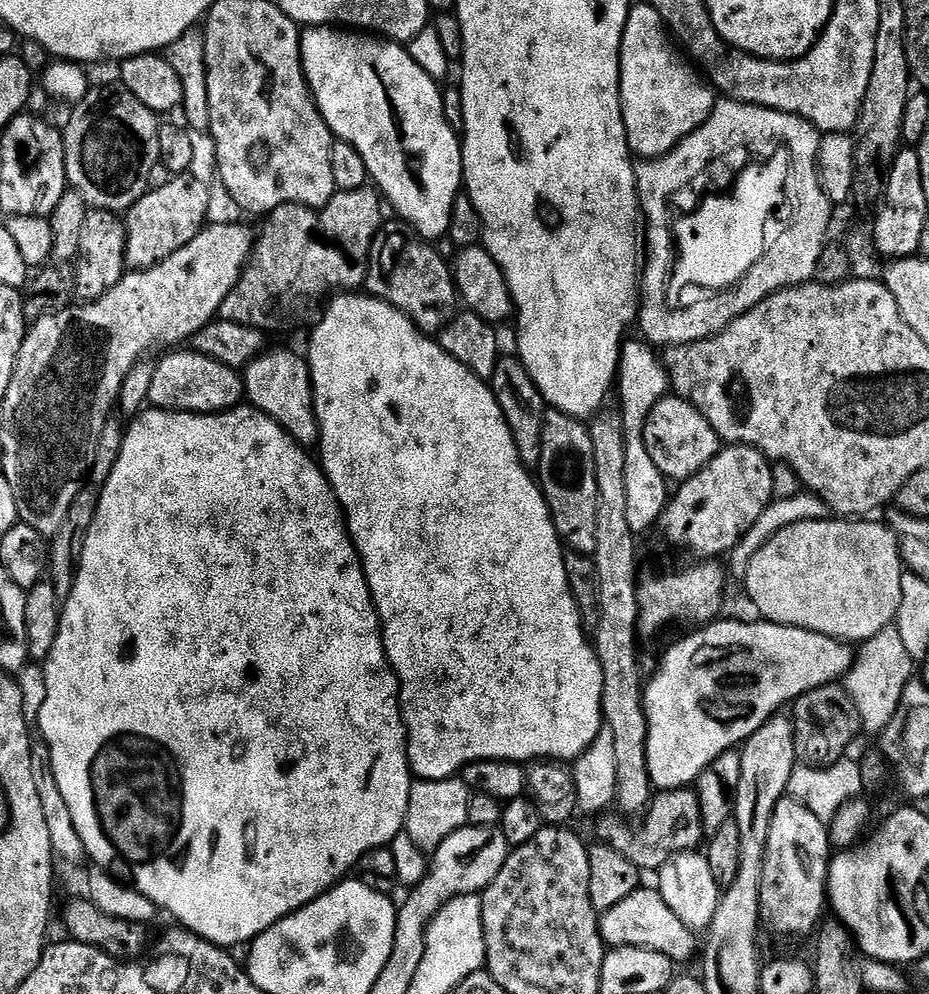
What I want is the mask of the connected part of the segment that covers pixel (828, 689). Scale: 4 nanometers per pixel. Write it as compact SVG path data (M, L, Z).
M833 682L826 686L811 688L805 696L801 696L799 700L795 701L794 708L800 711L800 716L798 715L799 751L802 753L803 759L813 765L821 766L835 763L849 751L847 748L855 742L856 735L861 735L860 711L854 702L854 698L848 693L847 687L843 683Z

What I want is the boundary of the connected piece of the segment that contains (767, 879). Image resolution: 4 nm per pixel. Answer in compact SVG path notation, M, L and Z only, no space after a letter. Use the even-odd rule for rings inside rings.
M785 794L782 799L780 799L780 807L776 809L776 815L774 817L774 823L770 829L770 837L772 836L772 841L768 844L768 860L766 856L766 867L764 870L764 877L762 878L762 898L764 899L762 905L762 916L768 924L776 932L785 932L788 936L800 936L803 932L808 932L817 927L825 919L826 909L829 907L830 901L828 898L828 865L832 862L832 857L834 855L834 845L830 839L830 828L826 823L825 817L821 816L820 813L816 812L812 805L801 799L800 796L795 794Z

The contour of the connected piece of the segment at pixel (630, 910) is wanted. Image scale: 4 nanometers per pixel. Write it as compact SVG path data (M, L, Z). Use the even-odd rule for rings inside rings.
M647 886L637 888L630 898L622 898L618 906L607 909L600 917L600 932L604 935L605 945L636 944L640 948L653 948L667 954L673 962L688 960L696 952L696 940L687 926L663 894L655 887Z

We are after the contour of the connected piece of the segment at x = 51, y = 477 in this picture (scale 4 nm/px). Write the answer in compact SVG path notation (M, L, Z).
M209 223L193 240L186 242L186 246L182 246L182 250L170 254L170 258L159 260L159 262L152 264L149 268L138 268L129 271L120 279L118 286L114 286L110 291L102 294L96 300L80 302L84 304L73 303L71 306L61 306L55 310L45 311L41 315L44 317L33 328L31 325L25 331L22 350L18 354L18 362L14 370L14 376L17 377L18 391L21 392L21 402L18 409L15 430L18 437L18 449L20 448L20 472L24 475L24 484L28 487L28 496L32 499L33 506L42 515L49 516L55 522L64 521L67 517L67 512L73 506L75 499L78 498L78 494L83 491L92 471L95 456L98 454L102 432L110 427L108 415L111 414L112 407L114 409L117 407L120 399L120 391L131 368L140 360L145 359L150 353L148 351L155 344L172 344L168 346L176 346L179 345L176 344L179 340L191 341L197 332L200 332L208 324L211 324L213 320L217 319L220 316L222 302L226 302L230 290L234 290L234 286L240 281L240 275L244 273L244 266L248 263L253 251L254 236L252 240L252 232L250 229L243 228L240 224Z

